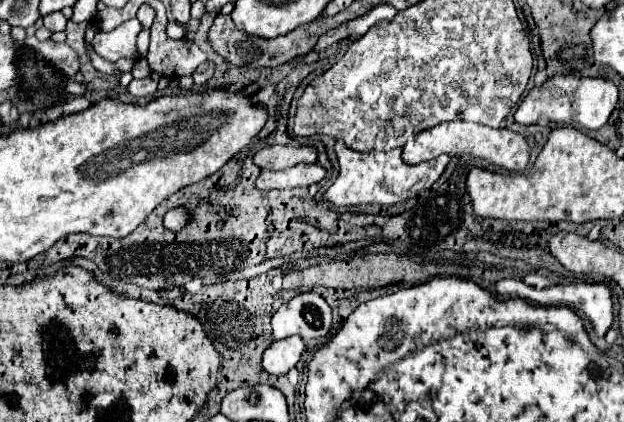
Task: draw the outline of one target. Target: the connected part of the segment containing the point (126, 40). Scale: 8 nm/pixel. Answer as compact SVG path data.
M137 18L124 21L120 27L116 27L110 33L98 31L92 41L92 47L100 57L108 61L118 61L118 59L136 61L138 59L136 38L141 29L142 26Z

